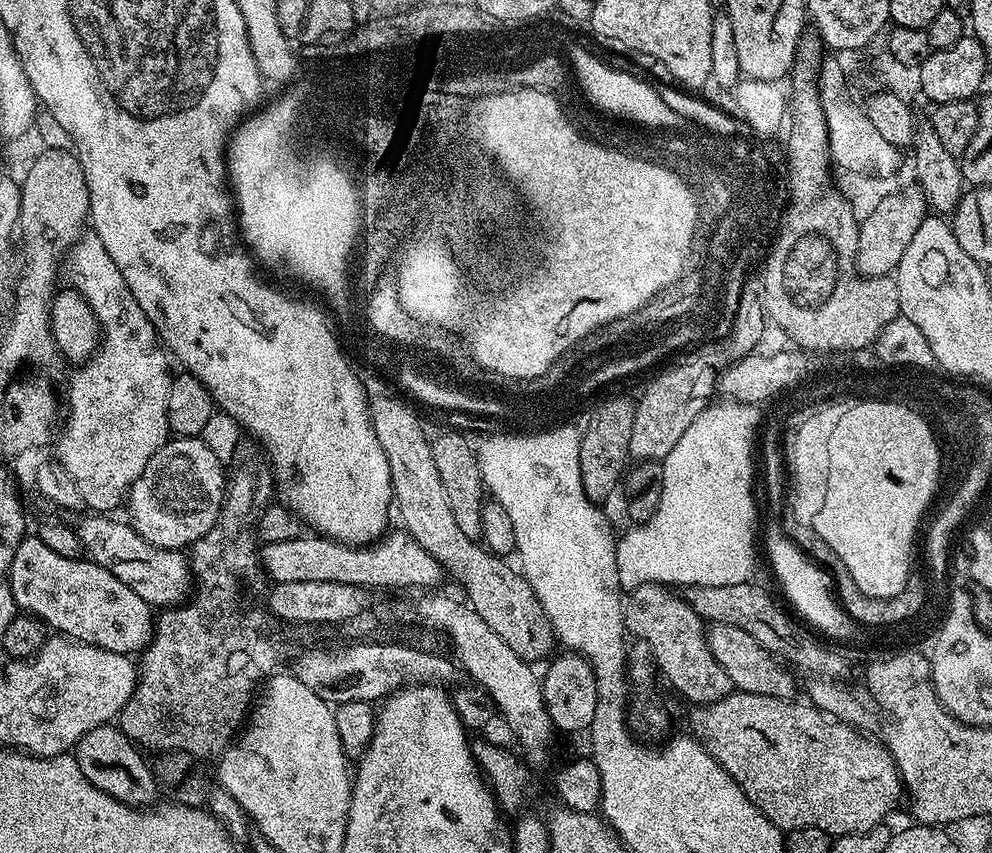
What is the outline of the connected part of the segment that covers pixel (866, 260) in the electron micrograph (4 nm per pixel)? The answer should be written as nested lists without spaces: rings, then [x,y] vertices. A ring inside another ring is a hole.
[[[919,187],[889,191],[876,208],[860,220],[860,238],[856,251],[856,268],[861,276],[892,276],[902,262],[902,254],[914,242],[914,234],[925,227],[924,215],[930,207]]]

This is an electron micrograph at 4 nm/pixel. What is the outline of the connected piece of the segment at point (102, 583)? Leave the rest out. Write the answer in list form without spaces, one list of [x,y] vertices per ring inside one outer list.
[[[25,535],[14,554],[14,562],[10,566],[6,583],[12,590],[14,602],[21,613],[37,616],[53,633],[68,637],[69,640],[79,640],[81,644],[93,644],[102,650],[123,652],[125,654],[140,654],[152,640],[154,631],[154,609],[126,582],[118,582],[110,570],[98,566],[87,558],[75,560],[62,558],[41,542],[39,535]]]

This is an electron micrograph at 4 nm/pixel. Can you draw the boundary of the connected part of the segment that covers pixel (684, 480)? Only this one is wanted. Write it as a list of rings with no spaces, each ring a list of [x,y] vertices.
[[[713,403],[698,414],[662,460],[662,494],[656,513],[617,539],[616,565],[621,589],[631,590],[643,584],[731,586],[750,580],[756,564],[756,544],[758,548],[758,507],[749,500],[750,438],[754,421],[746,405],[720,403],[724,404]]]

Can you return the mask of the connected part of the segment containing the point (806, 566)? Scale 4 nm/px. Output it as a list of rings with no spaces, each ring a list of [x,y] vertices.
[[[769,523],[766,530],[768,533],[763,533],[762,544],[768,547],[768,560],[772,563],[772,568],[776,571],[776,576],[780,579],[780,588],[784,591],[784,596],[790,603],[796,607],[795,615],[809,629],[815,630],[821,637],[827,638],[829,641],[838,640],[838,642],[848,642],[848,632],[852,632],[852,615],[840,605],[840,601],[834,591],[834,585],[825,569],[821,568],[799,543],[795,544],[794,541],[788,540],[783,527],[774,526]]]

